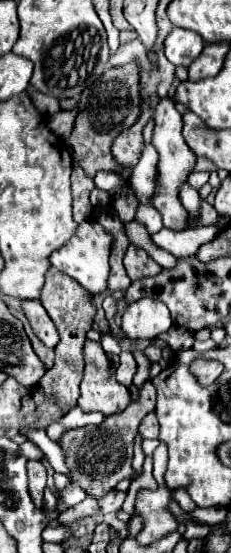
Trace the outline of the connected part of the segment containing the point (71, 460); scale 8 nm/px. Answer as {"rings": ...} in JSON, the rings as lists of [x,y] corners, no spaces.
{"rings":[[[145,381],[143,387],[139,387],[139,397],[133,401],[125,411],[107,415],[105,421],[97,425],[87,425],[79,429],[69,429],[63,433],[59,439],[59,447],[65,453],[65,463],[71,471],[71,479],[85,489],[89,497],[101,499],[105,497],[121,479],[131,479],[133,477],[133,445],[135,445],[135,435],[141,419],[155,409],[155,387],[151,381]]]}

